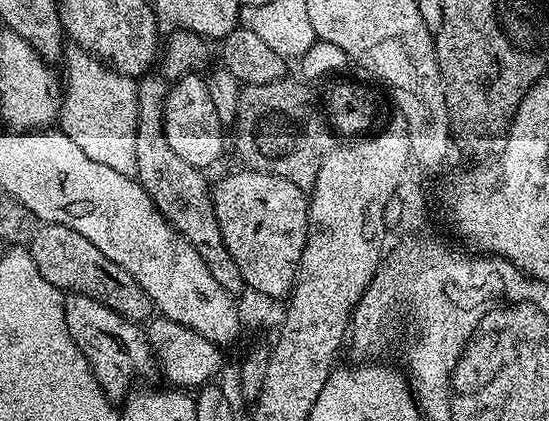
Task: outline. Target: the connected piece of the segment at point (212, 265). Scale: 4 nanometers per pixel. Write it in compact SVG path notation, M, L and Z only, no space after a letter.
M148 73L137 82L137 178L168 223L190 241L197 253L201 253L201 261L209 265L209 273L213 273L217 285L238 296L245 284L241 269L237 269L237 261L233 261L225 245L221 225L217 223L217 213L211 200L212 184L207 184L200 168L189 165L189 161L181 161L181 157L169 149L163 124L163 103L167 99L168 86L169 80L162 73Z

